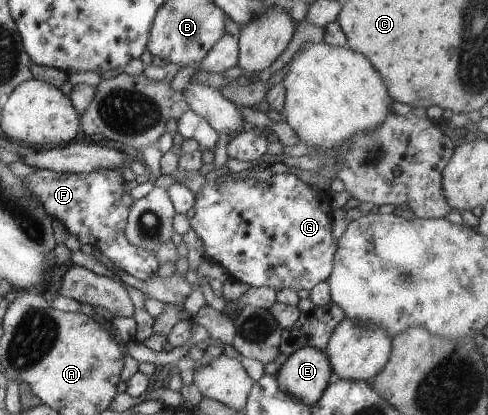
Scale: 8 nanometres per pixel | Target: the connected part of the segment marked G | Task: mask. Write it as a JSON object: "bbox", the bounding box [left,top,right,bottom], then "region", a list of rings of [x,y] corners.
{"bbox":[189,172,337,291],"region":[[[226,172],[221,178],[212,174],[195,194],[189,226],[203,243],[204,258],[225,268],[230,279],[248,286],[270,286],[275,291],[283,288],[309,291],[315,284],[326,281],[333,267],[337,240],[331,235],[330,200],[331,193],[314,190],[294,173],[270,175],[264,181]]]}

